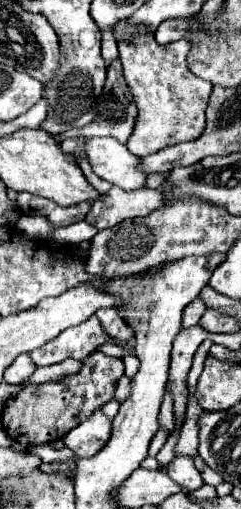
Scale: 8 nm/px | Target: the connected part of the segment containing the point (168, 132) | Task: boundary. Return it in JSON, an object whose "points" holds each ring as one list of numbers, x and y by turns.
{"points":[[141,30,133,42,119,42,119,60,123,64,123,78,137,102,139,116,135,130,127,142,129,152,143,158,179,142,197,140,205,130,205,108,213,84,195,76,187,66,191,44,177,40,159,46,153,34]]}

